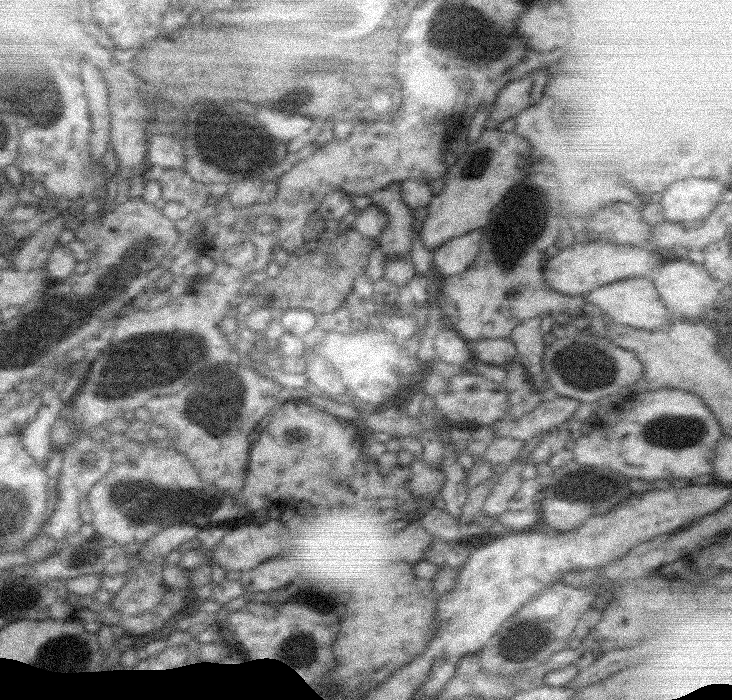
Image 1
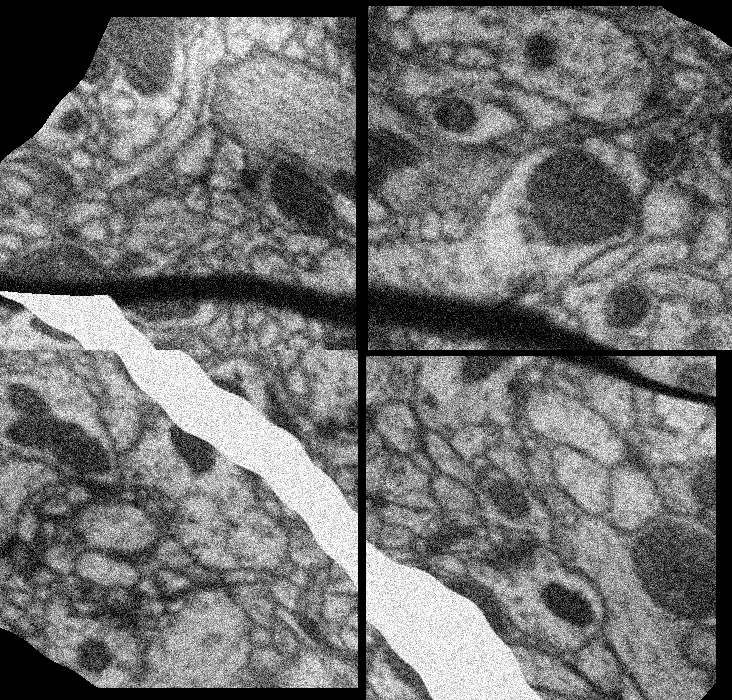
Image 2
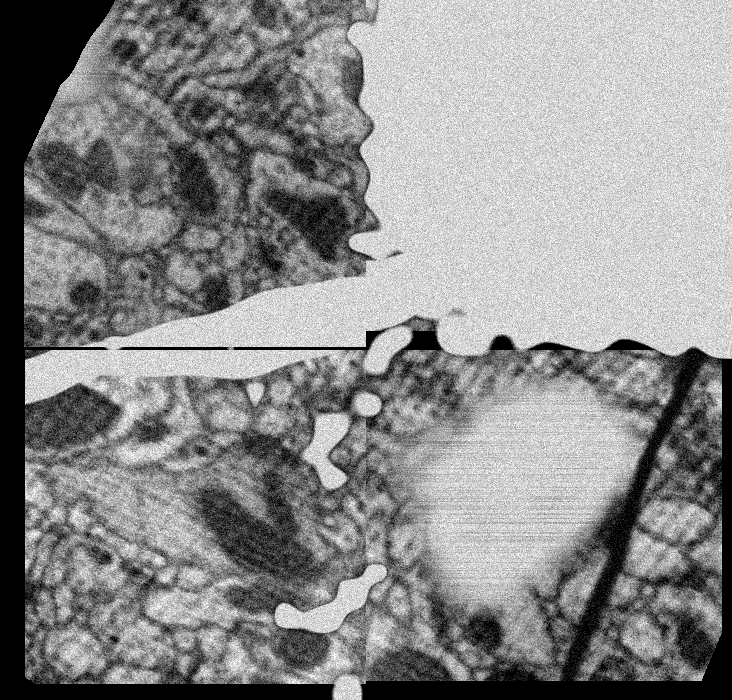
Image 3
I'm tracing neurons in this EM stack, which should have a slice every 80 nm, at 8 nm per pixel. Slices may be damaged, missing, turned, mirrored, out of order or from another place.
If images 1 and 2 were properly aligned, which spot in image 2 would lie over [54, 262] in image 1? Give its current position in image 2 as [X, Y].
[86, 215]

